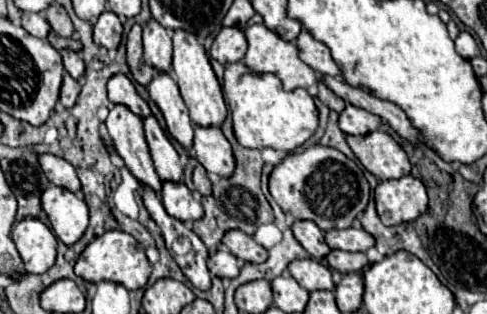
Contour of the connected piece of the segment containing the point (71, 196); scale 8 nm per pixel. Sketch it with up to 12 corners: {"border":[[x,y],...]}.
{"border":[[49,185],[41,205],[51,229],[73,245],[89,223],[73,191]]}

